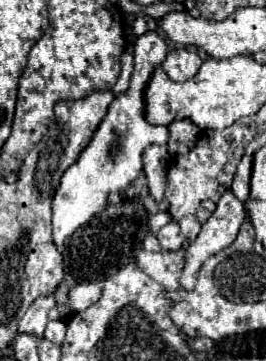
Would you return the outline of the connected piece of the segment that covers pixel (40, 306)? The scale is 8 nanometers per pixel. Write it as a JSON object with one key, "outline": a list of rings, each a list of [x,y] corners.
{"outline":[[[53,293],[51,295],[45,295],[45,297],[37,297],[27,313],[21,317],[19,321],[19,333],[31,333],[31,335],[43,335],[45,331],[45,325],[47,325],[47,313],[49,309],[55,307],[55,297]]]}

